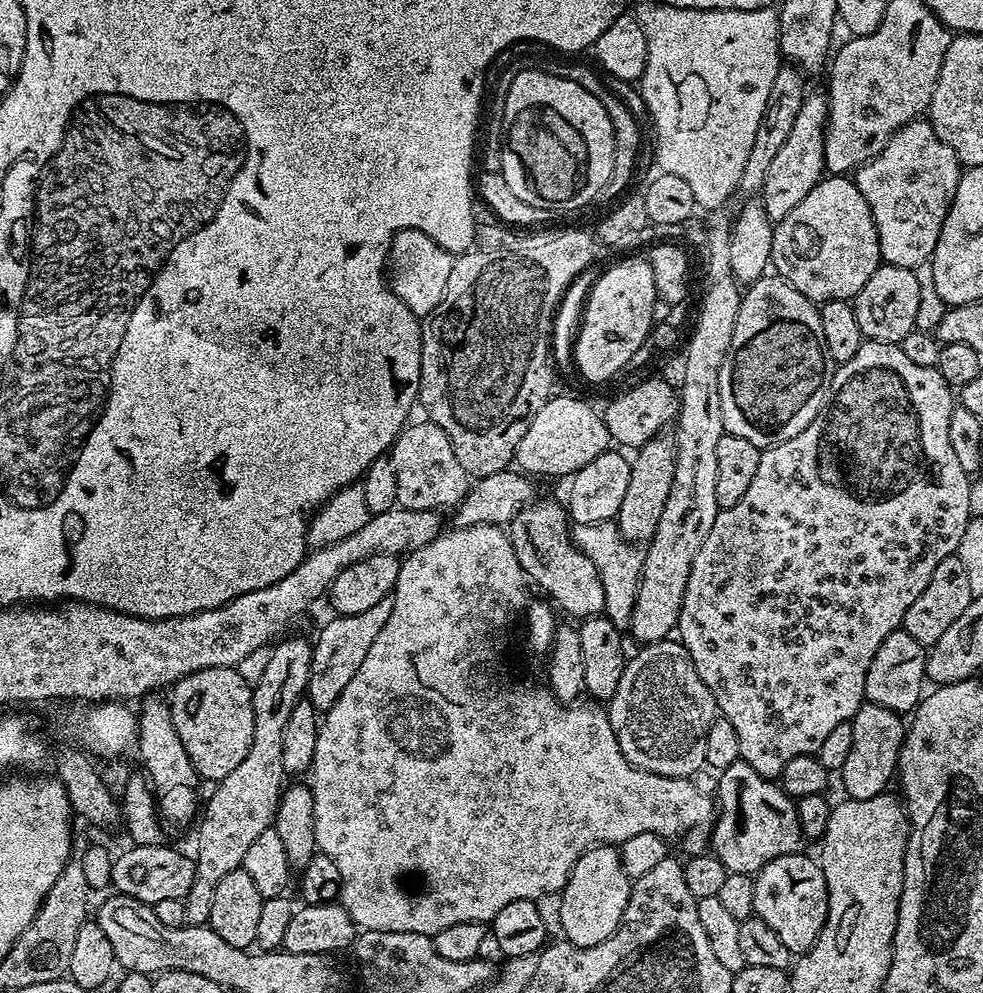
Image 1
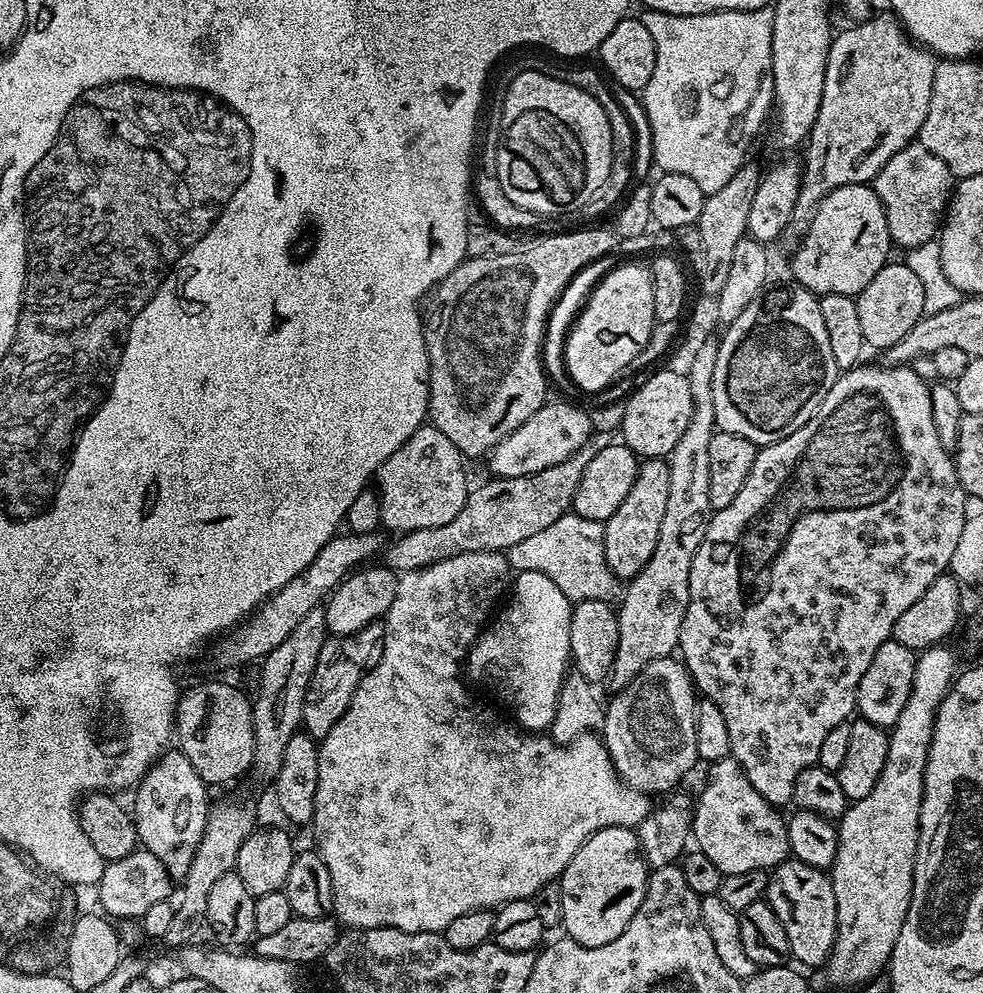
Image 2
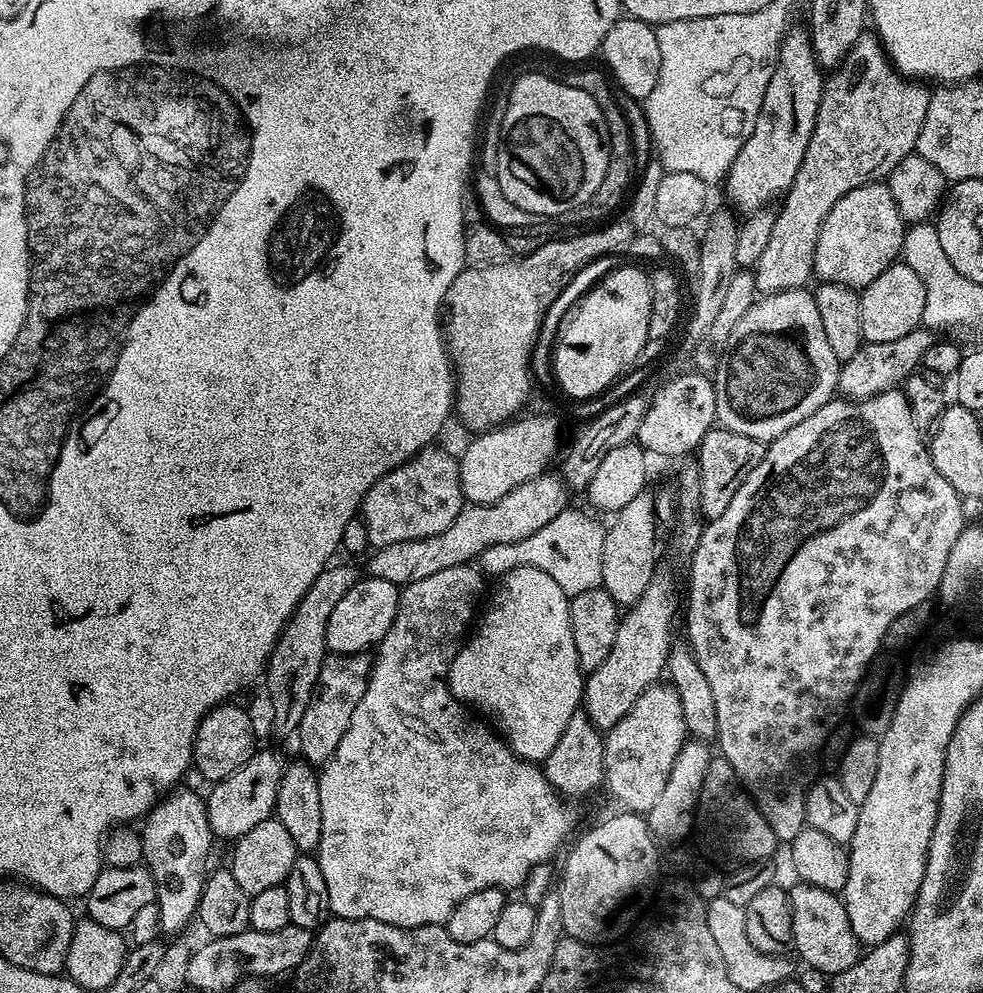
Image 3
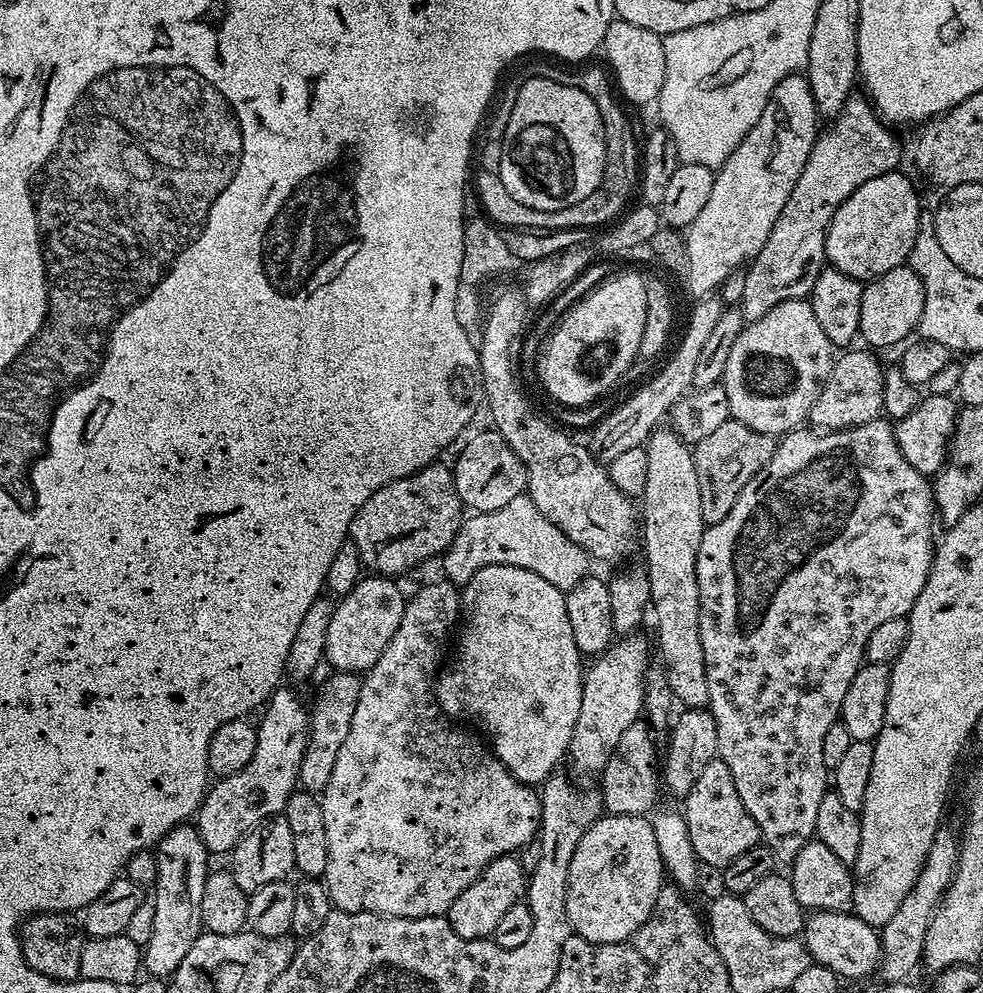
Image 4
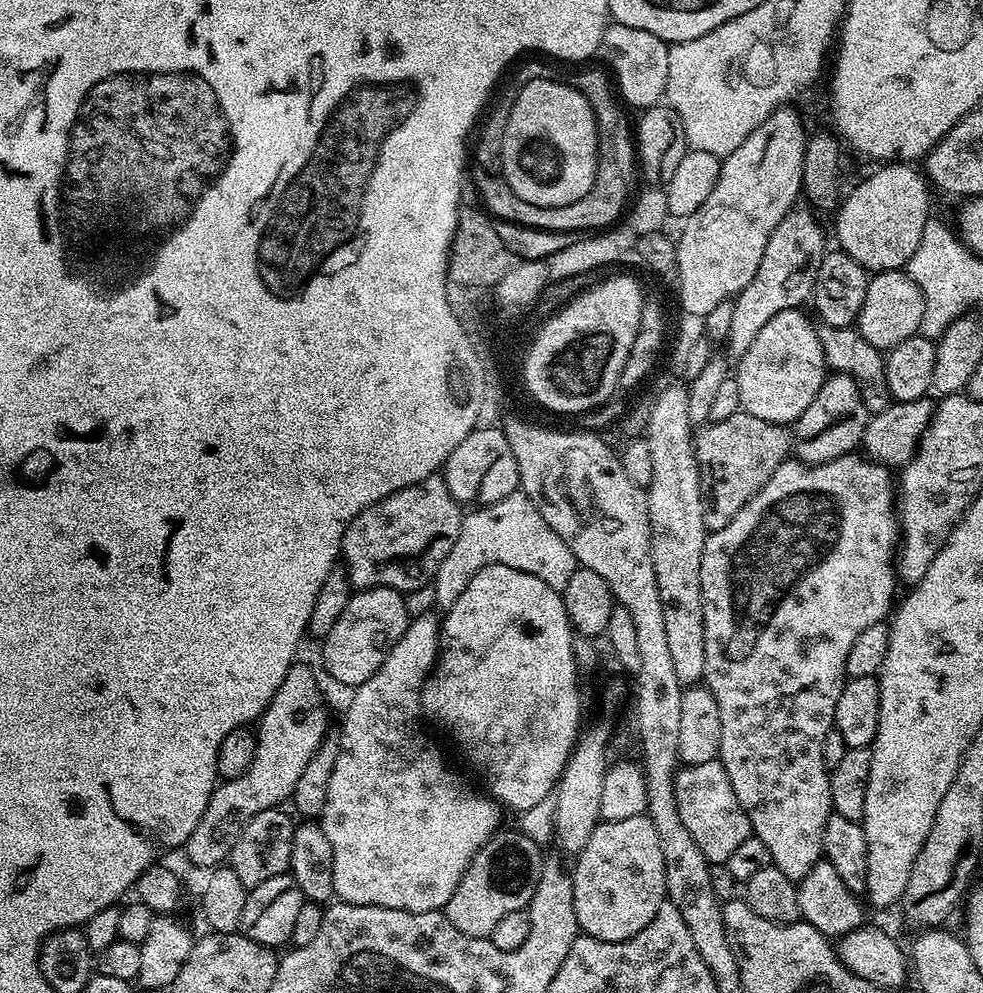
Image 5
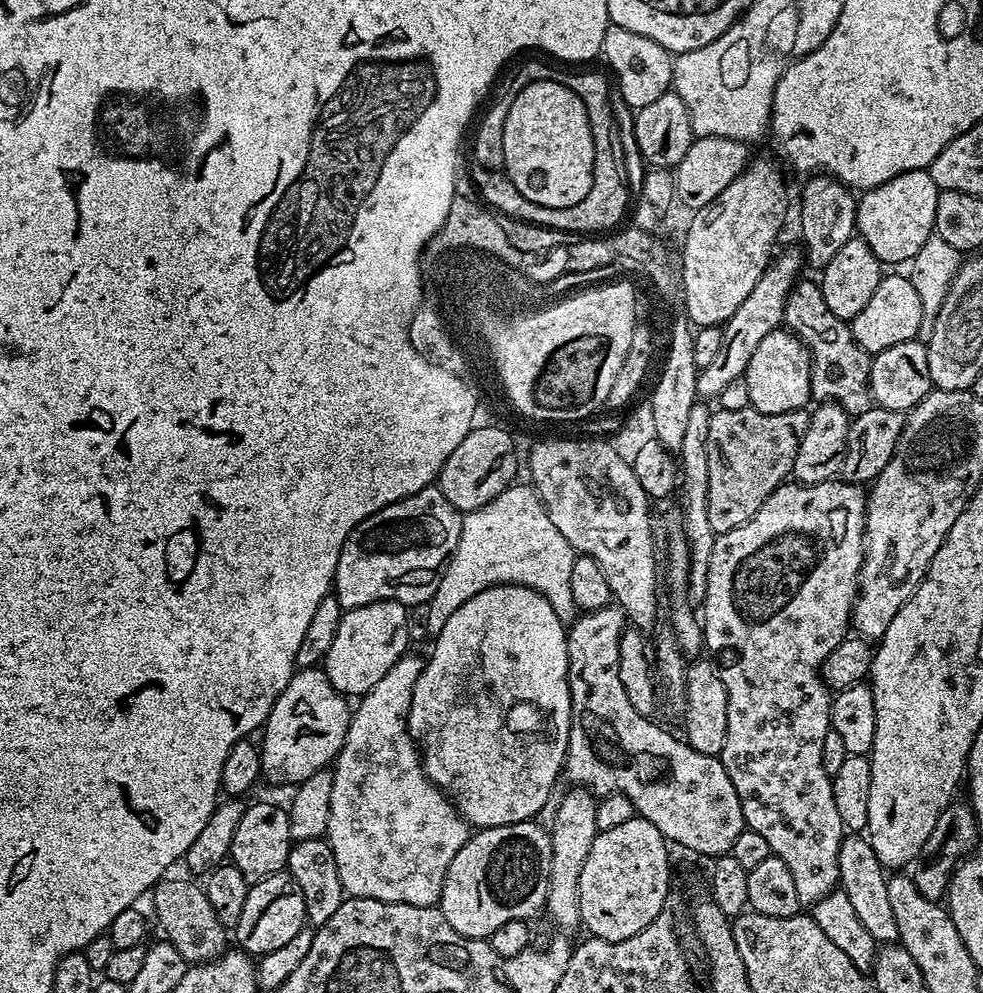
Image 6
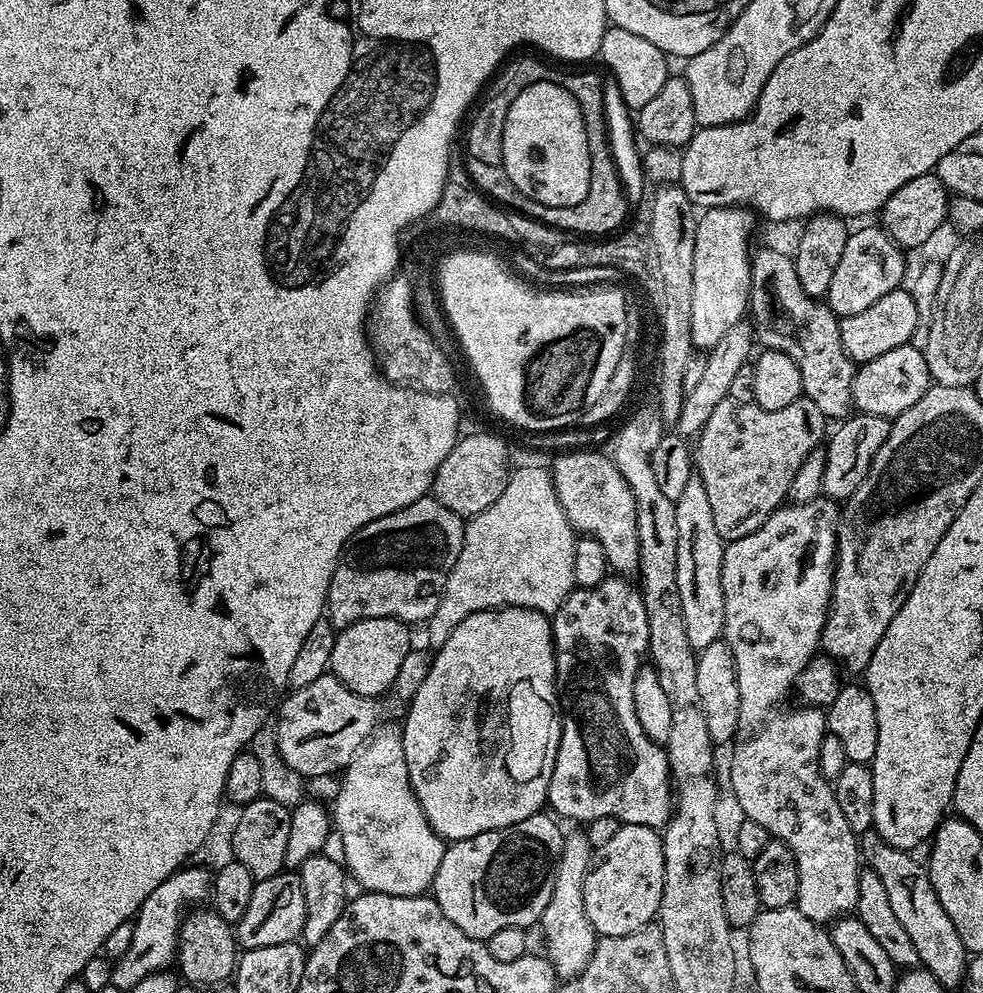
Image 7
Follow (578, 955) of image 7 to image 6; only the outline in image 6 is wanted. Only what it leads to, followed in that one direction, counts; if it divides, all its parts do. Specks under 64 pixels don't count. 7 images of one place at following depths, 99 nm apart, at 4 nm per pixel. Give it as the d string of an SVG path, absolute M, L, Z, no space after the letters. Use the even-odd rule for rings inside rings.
M573 787L571 791L561 798L550 823L550 882L546 912L552 915L560 930L581 927L578 882L582 878L582 866L586 866L586 854L590 854L590 846L594 846L594 838L600 831L596 821L597 797L586 788Z

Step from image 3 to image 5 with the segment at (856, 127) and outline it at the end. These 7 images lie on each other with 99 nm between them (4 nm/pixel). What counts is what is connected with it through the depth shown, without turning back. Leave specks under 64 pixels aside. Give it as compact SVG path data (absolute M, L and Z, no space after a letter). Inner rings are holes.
M797 206L788 211L778 226L774 226L774 234L770 234L770 242L766 242L766 254L762 254L762 262L758 262L758 271L734 298L734 318L731 319L726 341L729 357L738 358L746 354L746 350L750 350L750 342L758 338L758 330L762 330L774 314L809 303L818 278L818 266L822 266L826 251L824 228L816 221L815 215L817 213L811 207Z

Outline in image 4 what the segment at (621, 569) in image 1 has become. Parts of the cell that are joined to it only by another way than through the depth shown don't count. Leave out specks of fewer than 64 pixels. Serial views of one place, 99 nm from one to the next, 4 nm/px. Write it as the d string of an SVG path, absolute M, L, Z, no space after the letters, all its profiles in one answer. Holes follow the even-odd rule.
M522 495L506 502L498 510L477 512L469 515L461 523L458 534L453 538L452 545L443 553L443 575L451 583L463 586L482 570L482 566L501 564L502 566L518 566L526 570L534 570L538 578L546 578L550 586L560 592L568 593L582 577L589 575L590 557L587 552L566 538L550 518L546 518L534 506L529 496Z

